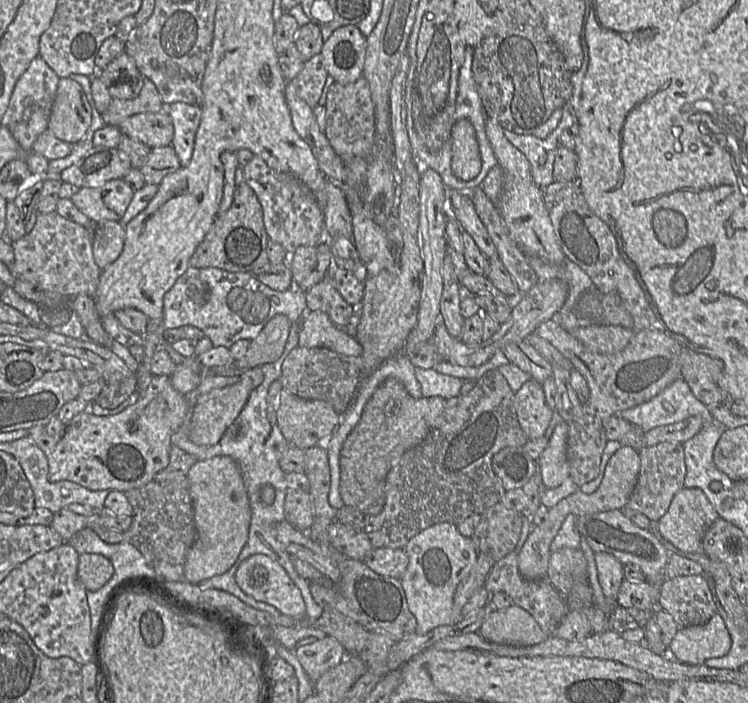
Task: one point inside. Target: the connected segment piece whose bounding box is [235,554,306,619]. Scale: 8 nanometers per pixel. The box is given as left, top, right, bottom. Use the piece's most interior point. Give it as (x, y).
(260, 577)

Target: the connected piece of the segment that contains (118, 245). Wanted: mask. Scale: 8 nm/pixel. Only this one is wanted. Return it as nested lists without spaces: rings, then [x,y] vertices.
[[[119,221],[92,222],[93,258],[102,270],[121,254],[125,238],[125,225]]]

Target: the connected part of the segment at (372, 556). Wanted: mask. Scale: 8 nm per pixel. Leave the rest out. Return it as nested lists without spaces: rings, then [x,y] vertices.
[[[375,548],[363,562],[379,575],[399,579],[407,569],[409,559],[404,549]]]

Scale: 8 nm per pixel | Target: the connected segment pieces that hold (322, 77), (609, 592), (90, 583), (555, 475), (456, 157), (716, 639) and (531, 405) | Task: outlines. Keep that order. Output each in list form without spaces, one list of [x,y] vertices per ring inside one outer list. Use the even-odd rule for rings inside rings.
[[[317,54],[304,62],[303,68],[290,83],[297,95],[314,108],[319,103],[328,76],[322,56]]]
[[[604,552],[594,553],[599,584],[605,598],[616,602],[621,583],[624,580],[624,565],[614,556]]]
[[[80,554],[77,577],[88,592],[102,588],[113,576],[113,564],[99,554]]]
[[[559,423],[545,450],[537,460],[537,471],[541,475],[543,484],[549,488],[557,488],[569,476],[567,460],[568,423]]]
[[[462,119],[453,125],[451,138],[453,173],[464,181],[474,179],[482,167],[474,126],[468,119]]]
[[[715,613],[706,623],[680,627],[668,646],[669,656],[689,665],[725,656],[732,645],[723,618]]]
[[[533,379],[515,392],[513,406],[521,428],[529,439],[543,437],[555,410],[545,400],[542,383]]]

